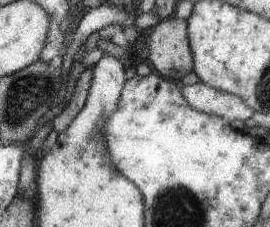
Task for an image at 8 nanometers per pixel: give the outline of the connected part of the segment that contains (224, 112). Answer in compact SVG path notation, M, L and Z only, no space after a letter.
M203 82L180 85L186 101L199 112L217 115L229 122L237 119L245 121L253 116L254 110L233 93L217 90Z

